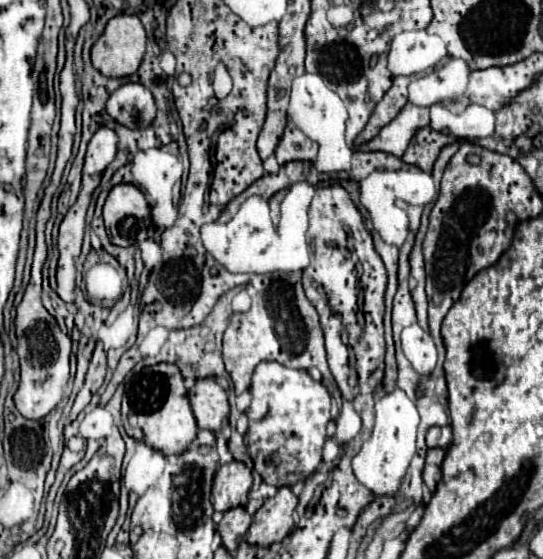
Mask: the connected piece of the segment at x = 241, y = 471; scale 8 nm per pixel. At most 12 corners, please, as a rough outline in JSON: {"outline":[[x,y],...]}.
{"outline":[[232,460],[212,484],[214,510],[246,506],[252,472]]}

